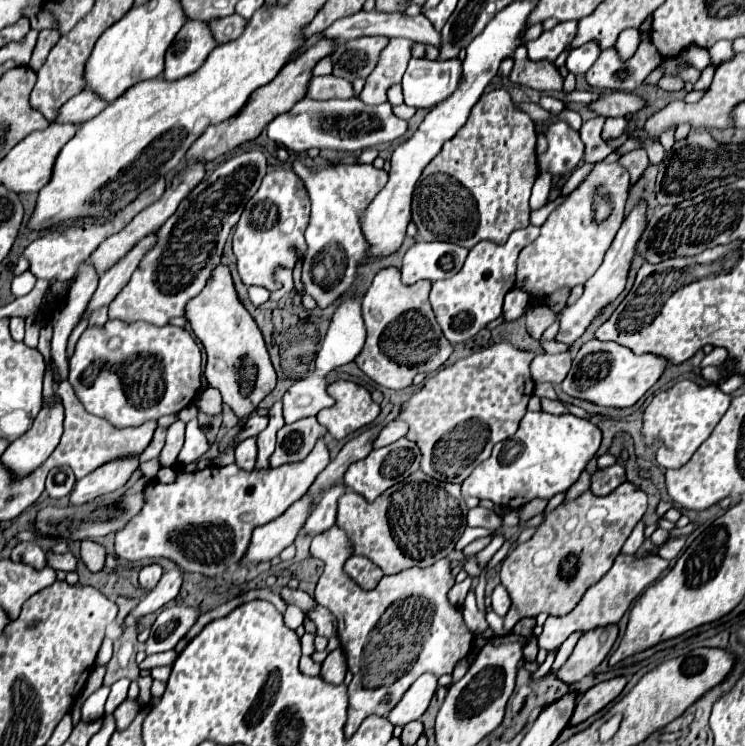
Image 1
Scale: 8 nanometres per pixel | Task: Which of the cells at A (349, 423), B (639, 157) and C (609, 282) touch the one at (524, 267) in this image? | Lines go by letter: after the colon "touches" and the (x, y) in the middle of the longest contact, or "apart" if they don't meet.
A: apart
B: touches (627, 171)
C: touches (605, 252)

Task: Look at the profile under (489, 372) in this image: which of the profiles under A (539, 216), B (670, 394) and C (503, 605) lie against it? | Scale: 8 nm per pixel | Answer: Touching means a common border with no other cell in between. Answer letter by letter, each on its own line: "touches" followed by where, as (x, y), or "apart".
A: apart
B: apart
C: apart

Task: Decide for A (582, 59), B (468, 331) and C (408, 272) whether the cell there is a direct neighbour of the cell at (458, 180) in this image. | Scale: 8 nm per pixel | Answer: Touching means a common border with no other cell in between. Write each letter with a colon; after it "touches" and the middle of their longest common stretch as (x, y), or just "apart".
A: apart
B: touches (499, 242)
C: touches (445, 241)

